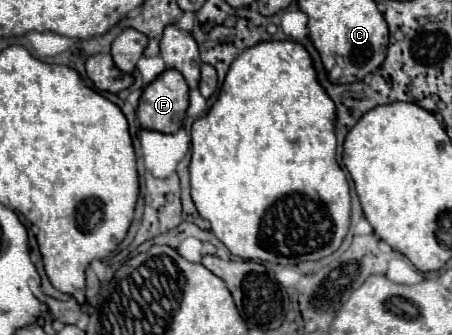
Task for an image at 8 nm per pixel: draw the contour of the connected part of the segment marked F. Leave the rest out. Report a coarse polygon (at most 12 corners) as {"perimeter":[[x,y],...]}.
{"perimeter":[[164,70],[144,88],[144,130],[174,134],[188,108],[188,84]]}

